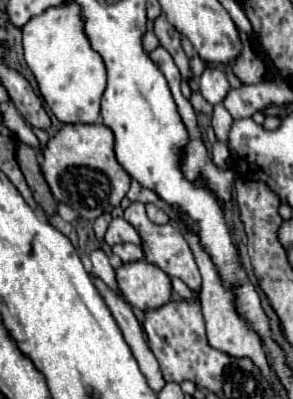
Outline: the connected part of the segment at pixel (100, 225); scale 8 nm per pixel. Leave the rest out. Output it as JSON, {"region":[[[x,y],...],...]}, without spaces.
{"region":[[[102,214],[100,218],[94,220],[94,234],[96,234],[98,240],[104,240],[104,234],[106,234],[106,228],[108,228],[110,220],[112,220],[110,214]]]}

